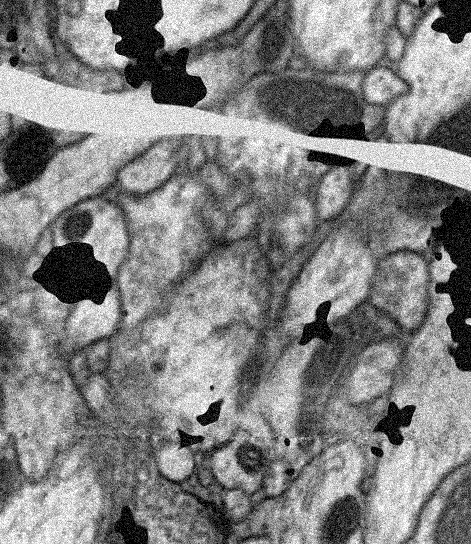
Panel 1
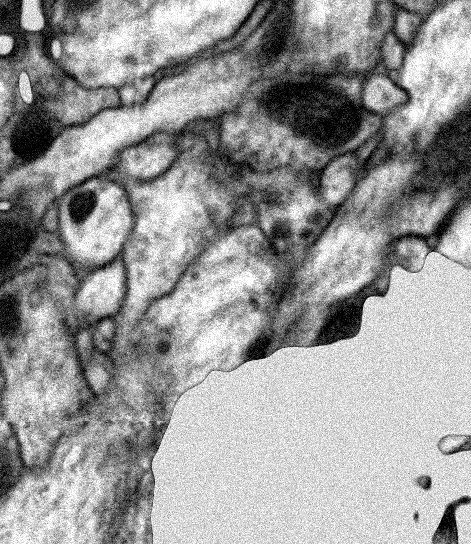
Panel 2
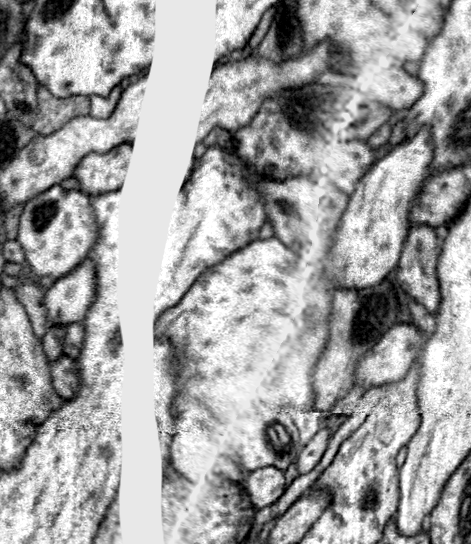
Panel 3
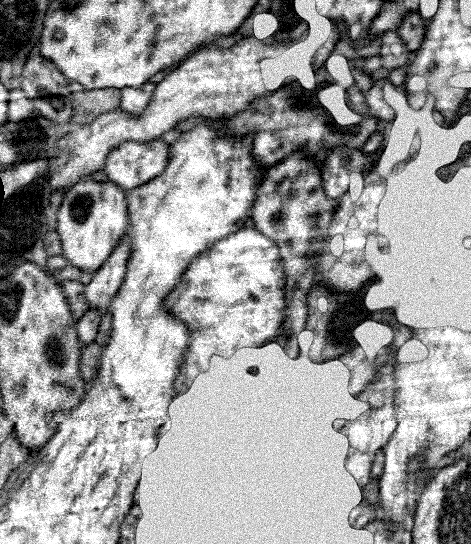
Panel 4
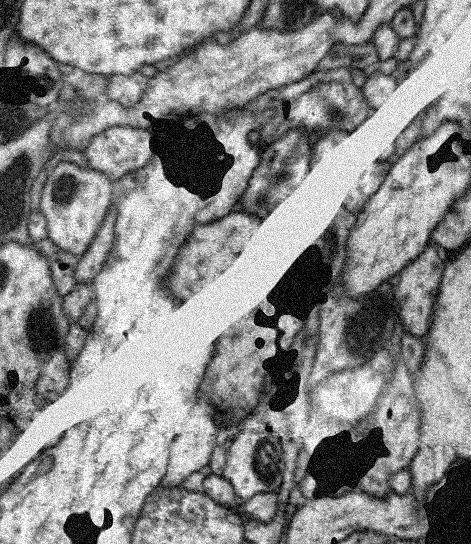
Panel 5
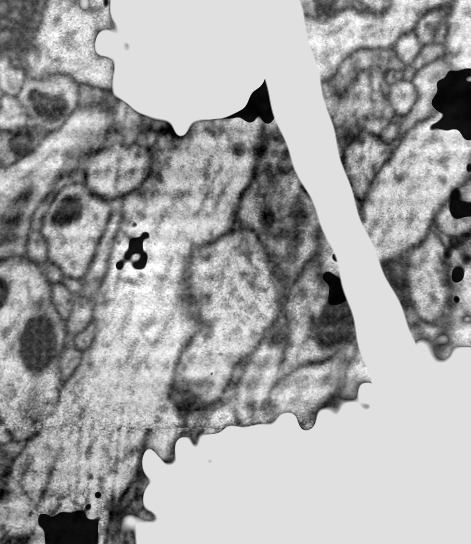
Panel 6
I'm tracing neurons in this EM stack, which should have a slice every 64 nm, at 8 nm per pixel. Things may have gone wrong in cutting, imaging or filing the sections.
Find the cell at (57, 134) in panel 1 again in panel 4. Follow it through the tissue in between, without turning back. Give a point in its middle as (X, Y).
(88, 103)

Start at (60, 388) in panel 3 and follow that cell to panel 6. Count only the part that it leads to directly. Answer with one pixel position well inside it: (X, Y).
(70, 358)

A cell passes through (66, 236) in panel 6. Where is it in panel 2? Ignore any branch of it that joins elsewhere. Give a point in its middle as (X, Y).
(96, 218)

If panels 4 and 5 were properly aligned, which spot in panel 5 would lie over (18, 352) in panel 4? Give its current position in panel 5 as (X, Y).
(4, 337)

